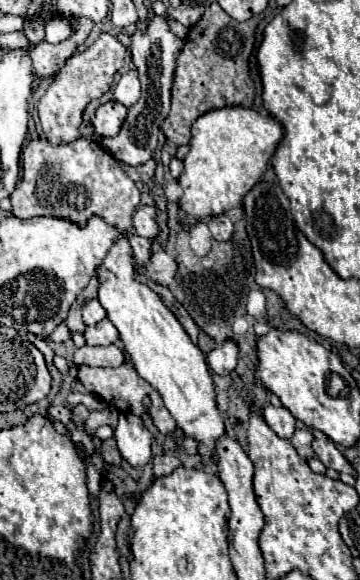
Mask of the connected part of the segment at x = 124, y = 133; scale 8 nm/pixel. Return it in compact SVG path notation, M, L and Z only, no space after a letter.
M150 17L148 25L142 31L136 31L132 37L128 37L128 49L132 53L132 61L138 69L140 83L142 83L142 95L136 105L128 109L128 117L116 137L104 137L102 147L112 153L118 161L126 165L142 165L148 159L152 159L156 145L158 145L158 131L168 115L170 109L170 89L172 89L172 73L176 65L176 57L182 49L184 41L178 39L170 27L166 25L164 17Z

